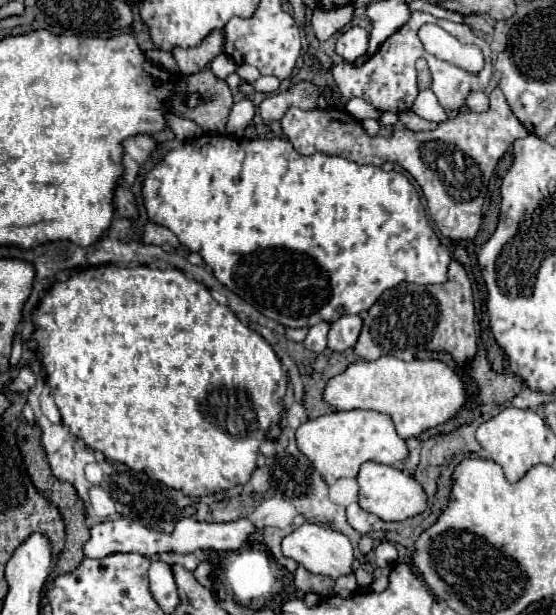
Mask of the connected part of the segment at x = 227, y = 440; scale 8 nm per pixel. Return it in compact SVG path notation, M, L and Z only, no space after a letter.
M137 265L125 269L103 267L95 271L79 271L65 283L55 283L41 299L41 309L37 311L37 331L33 337L41 353L41 363L47 373L51 395L55 397L55 403L61 411L63 425L75 437L83 439L87 447L91 447L93 451L101 451L109 461L125 463L129 469L141 471L153 481L163 481L167 487L177 489L187 497L225 493L237 485L245 485L251 479L251 473L257 469L259 445L265 441L271 425L279 425L285 411L281 399L287 393L289 381L273 347L259 333L243 325L227 305L219 305L205 289L205 285L187 279L185 273L175 267L151 269L145 265Z

